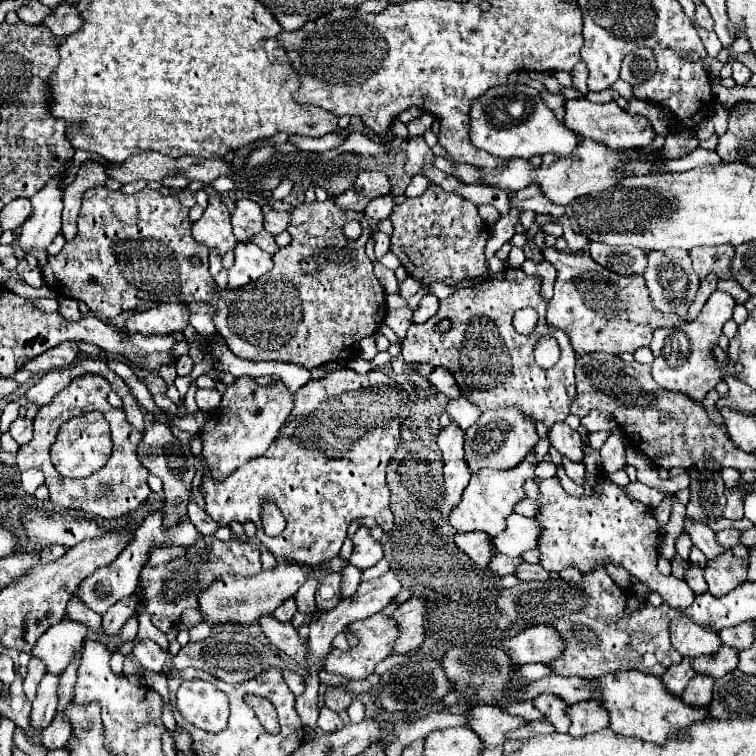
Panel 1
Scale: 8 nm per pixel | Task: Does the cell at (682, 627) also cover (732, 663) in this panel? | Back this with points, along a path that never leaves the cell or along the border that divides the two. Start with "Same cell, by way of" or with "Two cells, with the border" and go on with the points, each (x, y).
Two cells, with the border (693, 660), (696, 657), (702, 655), (713, 655), (714, 653), (717, 653), (721, 649), (721, 644)

